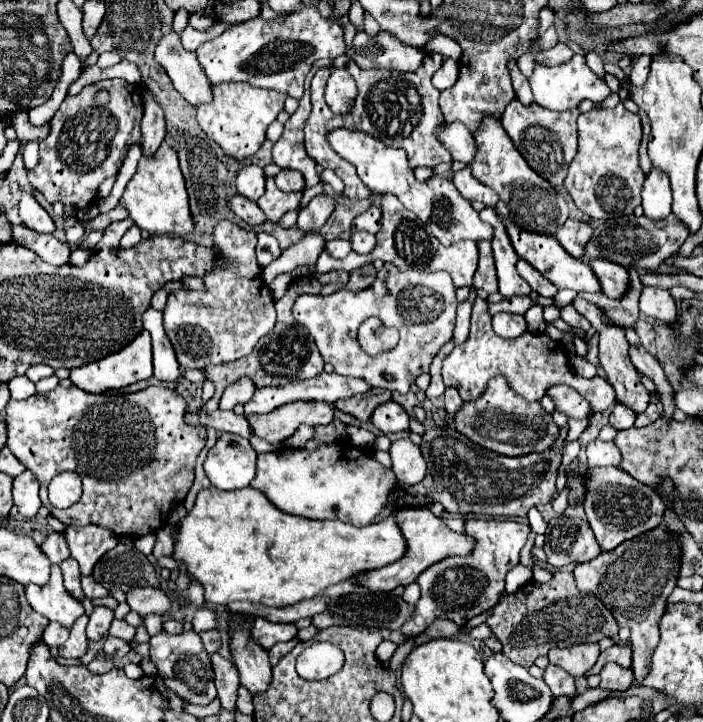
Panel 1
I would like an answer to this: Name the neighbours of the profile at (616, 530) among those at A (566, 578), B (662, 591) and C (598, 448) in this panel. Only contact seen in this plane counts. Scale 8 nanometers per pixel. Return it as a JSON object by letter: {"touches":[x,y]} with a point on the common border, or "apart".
{"A":"apart","B":{"touches":[632,538]},"C":{"touches":[603,466]}}

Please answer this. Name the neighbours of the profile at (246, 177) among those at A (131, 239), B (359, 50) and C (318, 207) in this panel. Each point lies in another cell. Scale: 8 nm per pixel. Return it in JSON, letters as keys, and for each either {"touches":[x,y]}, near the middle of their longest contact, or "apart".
{"A":"apart","B":"apart","C":"apart"}

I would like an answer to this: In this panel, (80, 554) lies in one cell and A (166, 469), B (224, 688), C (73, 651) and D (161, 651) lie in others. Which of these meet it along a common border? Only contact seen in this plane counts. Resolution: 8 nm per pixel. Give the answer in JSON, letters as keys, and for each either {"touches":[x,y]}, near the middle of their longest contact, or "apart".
{"A":{"touches":[97,525]},"B":"apart","C":"apart","D":"apart"}

